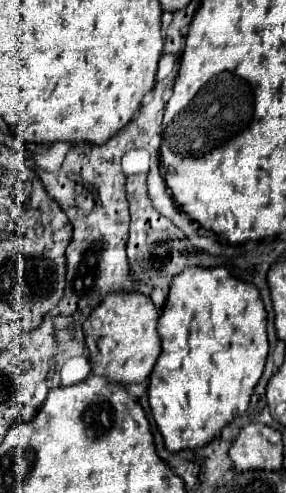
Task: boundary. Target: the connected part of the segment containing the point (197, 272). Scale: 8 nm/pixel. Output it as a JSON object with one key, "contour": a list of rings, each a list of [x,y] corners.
{"contour":[[[188,267],[170,283],[170,293],[158,319],[158,333],[162,337],[162,353],[148,385],[154,421],[170,451],[204,447],[220,435],[226,423],[246,411],[254,387],[262,377],[268,339],[266,309],[260,291],[256,285],[232,277],[224,267]]]}

